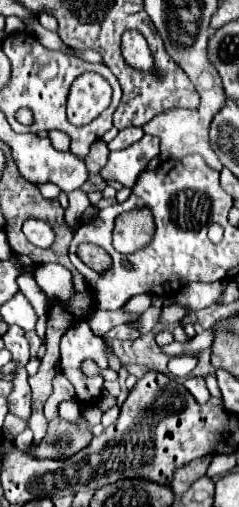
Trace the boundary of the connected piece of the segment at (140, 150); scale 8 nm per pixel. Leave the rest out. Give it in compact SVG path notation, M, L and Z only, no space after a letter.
M143 136L129 148L111 152L107 166L101 170L101 176L105 180L117 180L125 188L133 188L139 174L147 168L149 160L159 156L159 152L159 140L155 136Z

